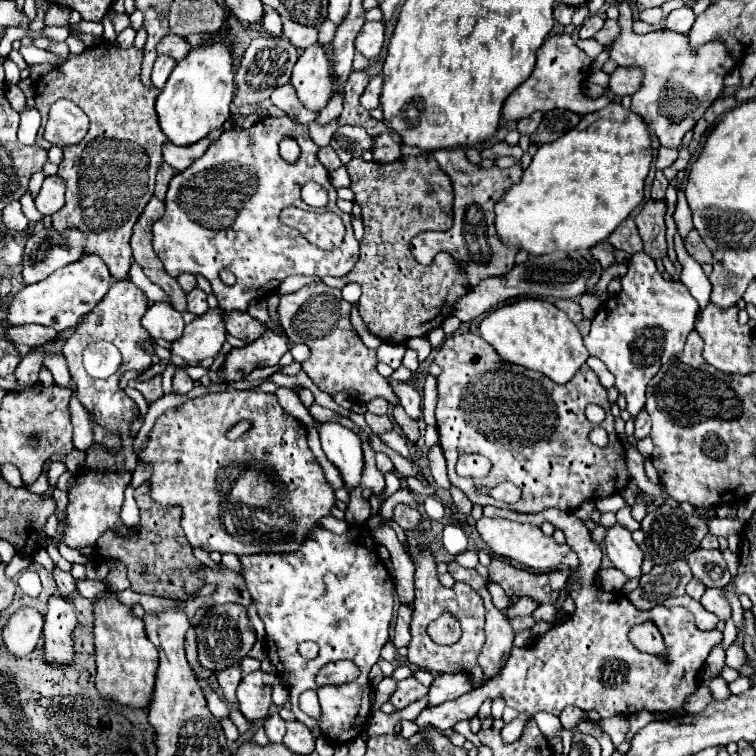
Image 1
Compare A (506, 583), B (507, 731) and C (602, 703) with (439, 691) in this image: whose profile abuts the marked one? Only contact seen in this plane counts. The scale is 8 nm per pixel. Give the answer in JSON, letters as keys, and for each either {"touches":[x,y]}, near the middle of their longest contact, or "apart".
{"A":"apart","B":"apart","C":{"touches":[451,699]}}

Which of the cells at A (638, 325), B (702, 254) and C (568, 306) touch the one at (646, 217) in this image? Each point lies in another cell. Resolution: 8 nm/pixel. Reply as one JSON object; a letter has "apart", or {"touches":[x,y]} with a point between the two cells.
{"A":{"touches":[648,255]},"B":"apart","C":"apart"}

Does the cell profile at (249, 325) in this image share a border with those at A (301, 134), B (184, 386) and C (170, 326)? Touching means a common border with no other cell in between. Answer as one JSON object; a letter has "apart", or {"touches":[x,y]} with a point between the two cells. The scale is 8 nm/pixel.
{"A":{"touches":[236,309]},"B":"apart","C":"apart"}

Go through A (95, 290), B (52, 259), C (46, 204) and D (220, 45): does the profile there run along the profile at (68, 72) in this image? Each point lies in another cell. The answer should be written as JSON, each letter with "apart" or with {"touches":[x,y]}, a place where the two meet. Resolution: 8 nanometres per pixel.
{"A":{"touches":[104,263]},"B":{"touches":[77,230]},"C":{"touches":[65,193]},"D":{"touches":[157,118]}}

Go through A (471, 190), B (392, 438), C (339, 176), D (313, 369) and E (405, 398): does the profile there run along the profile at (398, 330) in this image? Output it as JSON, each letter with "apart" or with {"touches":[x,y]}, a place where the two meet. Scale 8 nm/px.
{"A":{"touches":[441,230]},"B":"apart","C":{"touches":[348,175]},"D":{"touches":[332,286]},"E":"apart"}

